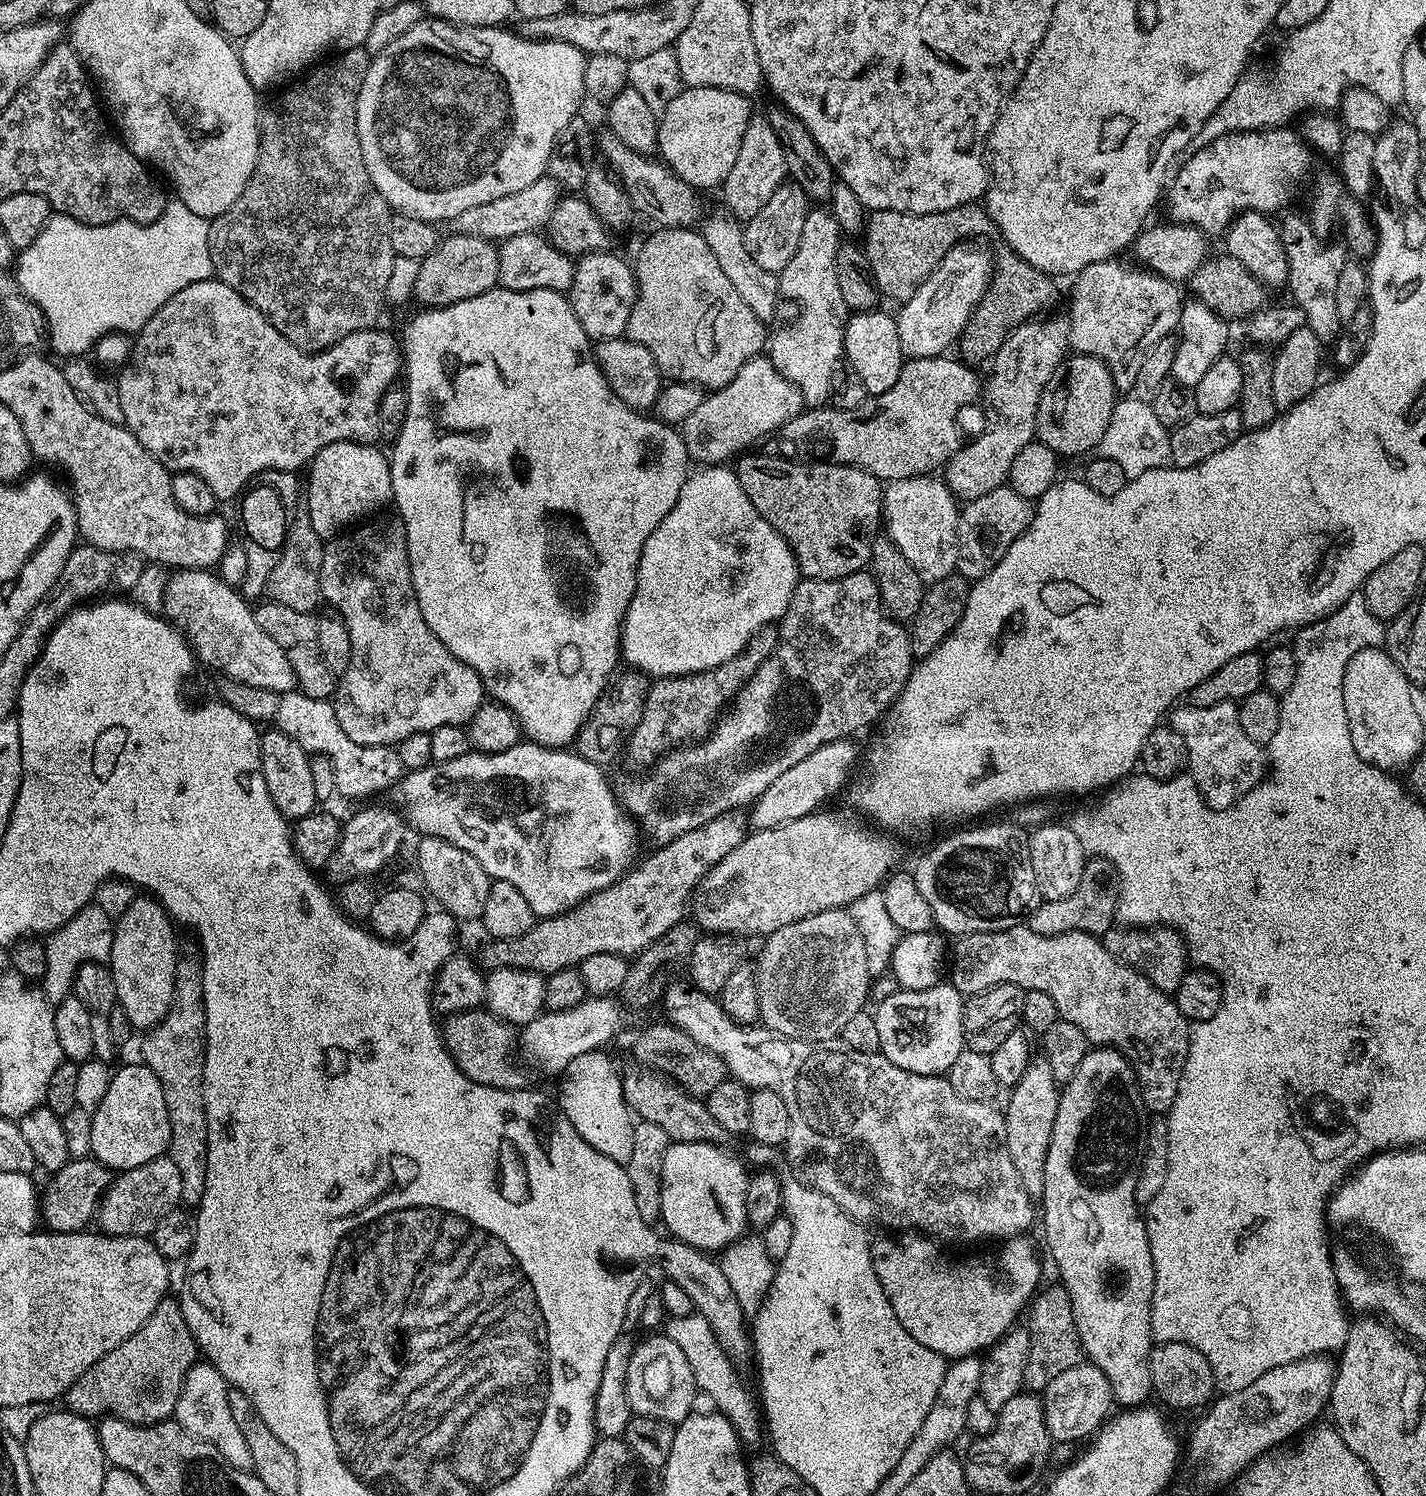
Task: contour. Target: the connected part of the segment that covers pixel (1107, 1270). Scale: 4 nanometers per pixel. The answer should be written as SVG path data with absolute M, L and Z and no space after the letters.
M1103 1046L1093 1047L1082 1058L1082 1066L1074 1073L1074 1078L1063 1085L1058 1102L1058 1118L1054 1118L1054 1134L1050 1138L1050 1150L1046 1154L1046 1182L1044 1183L1044 1240L1048 1243L1048 1252L1052 1255L1052 1264L1056 1267L1059 1283L1064 1285L1070 1298L1070 1306L1074 1310L1074 1326L1078 1326L1078 1338L1087 1363L1098 1366L1110 1384L1113 1401L1121 1409L1139 1408L1149 1403L1153 1395L1150 1378L1150 1354L1154 1347L1152 1327L1150 1326L1150 1310L1154 1294L1154 1262L1150 1254L1148 1232L1144 1228L1144 1216L1141 1205L1136 1203L1136 1183L1140 1173L1140 1161L1144 1158L1144 1138L1146 1135L1146 1109L1140 1097L1140 1087L1136 1085L1136 1075L1128 1059L1115 1048Z

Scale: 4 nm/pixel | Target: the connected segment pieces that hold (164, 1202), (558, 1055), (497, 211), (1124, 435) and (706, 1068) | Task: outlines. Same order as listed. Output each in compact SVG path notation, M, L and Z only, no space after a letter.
M162 1155L119 1173L104 1191L98 1209L99 1231L106 1236L148 1236L162 1214L173 1211L181 1203L182 1174L168 1155Z
M589 995L581 1004L578 1006L574 1006L570 1010L558 1010L557 1012L543 1011L541 1012L538 1018L534 1018L534 1022L530 1022L529 1024L523 1025L519 1029L518 1032L518 1052L521 1057L527 1062L529 1067L534 1068L536 1066L537 1070L540 1072L556 1072L556 1074L563 1073L564 1069L567 1068L568 1064L571 1060L575 1058L578 1054L586 1054L587 1052L595 1052L597 1050L603 1049L604 1044L608 1044L612 1039L615 1038L616 1035L619 1034L620 1031L624 1028L624 1012L626 1013L626 1008L623 1003L619 999L613 998L612 996L593 996Z
M545 174L538 178L538 182L530 182L530 186L517 190L515 194L506 194L503 198L494 198L494 202L485 202L465 210L450 221L450 228L453 233L470 234L493 242L514 238L514 234L534 232L547 225L550 214L561 198L560 185Z
M1120 398L1110 414L1110 422L1106 426L1106 434L1102 434L1098 452L1099 455L1110 458L1110 462L1118 462L1118 466L1126 470L1129 478L1146 474L1146 470L1163 468L1169 463L1170 429L1158 422L1158 414L1154 414L1149 401Z
M671 1022L664 1024L652 1024L649 1028L644 1028L640 1032L640 1037L636 1040L636 1045L632 1050L640 1060L641 1065L655 1068L657 1072L663 1072L672 1077L680 1087L685 1088L691 1096L707 1098L710 1090L718 1086L726 1078L726 1069L722 1058L710 1054L690 1034L686 1034L681 1028L676 1027Z

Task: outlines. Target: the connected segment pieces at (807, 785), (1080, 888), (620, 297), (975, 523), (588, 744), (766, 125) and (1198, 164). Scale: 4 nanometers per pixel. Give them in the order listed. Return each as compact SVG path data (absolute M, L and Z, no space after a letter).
M851 739L830 742L826 746L814 750L814 754L810 754L810 758L802 758L802 762L797 762L795 766L790 766L790 770L786 770L779 778L774 778L774 782L770 786L766 786L763 794L756 797L751 805L751 827L753 829L773 828L774 826L782 826L782 822L794 822L794 818L802 818L803 816L808 816L811 812L823 809L827 805L824 803L831 796L838 795L840 791L841 795L849 787L850 781L853 779L852 771L856 768L856 748L852 743Z
M1092 858L1082 870L1082 882L1078 882L1074 894L1066 898L1044 900L1036 905L1026 917L1026 926L1034 934L1057 936L1067 932L1085 932L1091 936L1103 937L1117 923L1116 907L1120 897L1120 875L1109 860Z
M612 250L587 252L575 261L576 269L572 284L568 287L568 304L574 310L574 318L586 330L588 339L595 342L624 336L628 331L630 310L636 301L636 273L633 265L628 264Z
M1001 486L990 490L990 494L982 494L982 498L967 501L960 508L958 518L958 558L956 572L965 576L969 582L981 580L1010 550L1010 546L1030 526L1033 501L1022 498L1022 494L1014 494L1014 490Z
M635 670L622 672L604 689L594 710L590 710L586 722L578 730L574 741L574 751L577 756L586 758L586 762L608 766L608 763L616 756L616 752L612 748L618 747L619 744L621 747L638 726L638 722L642 722L642 710L646 706L650 687L649 677Z
M760 114L753 115L752 121L746 126L746 134L742 134L742 146L738 146L738 158L734 162L734 170L730 170L722 185L724 200L729 208L727 211L735 219L747 222L750 218L754 218L754 214L758 214L758 210L762 210L762 206L766 206L770 194L774 194L774 190L780 188L785 180L786 162L782 158L782 142L774 135L774 130L767 118Z
M1291 127L1266 128L1258 132L1231 132L1229 136L1197 147L1196 153L1185 162L1180 173L1171 177L1166 188L1168 212L1177 224L1189 224L1202 230L1209 237L1219 237L1227 232L1228 225L1239 212L1262 212L1273 214L1279 208L1289 207L1288 199L1296 188L1296 183L1312 168L1313 149L1303 135L1291 132Z

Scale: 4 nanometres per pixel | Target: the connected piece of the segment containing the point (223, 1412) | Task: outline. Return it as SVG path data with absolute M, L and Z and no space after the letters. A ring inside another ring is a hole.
M207 1362L193 1364L178 1394L174 1420L194 1438L214 1446L223 1463L246 1472L251 1469L252 1455L250 1446L246 1446L246 1437L242 1435L242 1430L238 1430L238 1425L234 1423L234 1418L230 1415L229 1387L228 1381L213 1364Z

